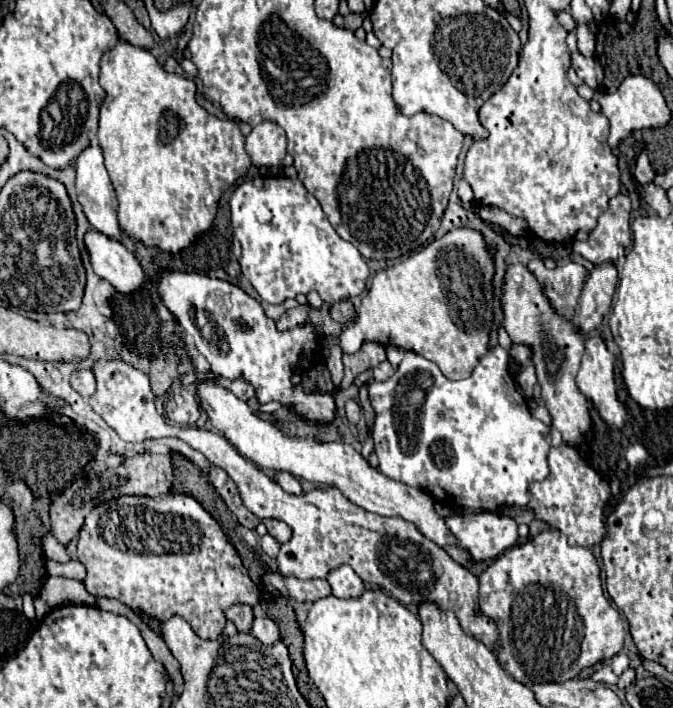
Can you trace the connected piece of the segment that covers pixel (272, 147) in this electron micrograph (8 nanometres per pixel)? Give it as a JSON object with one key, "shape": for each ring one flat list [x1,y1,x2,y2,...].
{"shape":[[260,122,246,136,246,152,254,166,278,166,286,156,286,134,274,122]]}

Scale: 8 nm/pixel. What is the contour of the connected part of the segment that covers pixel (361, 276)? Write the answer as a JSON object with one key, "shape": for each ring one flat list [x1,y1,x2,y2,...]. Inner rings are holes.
{"shape":[[252,178,242,182,232,198,232,232,238,240,242,240,242,256,238,260,242,276,250,280,262,300,270,304,282,304,284,300,292,300,298,294,318,292,322,302,336,304,342,300,350,300,366,290,368,266,364,256,356,246,342,240,332,224,328,222,318,200,304,188,304,184,296,178]]}

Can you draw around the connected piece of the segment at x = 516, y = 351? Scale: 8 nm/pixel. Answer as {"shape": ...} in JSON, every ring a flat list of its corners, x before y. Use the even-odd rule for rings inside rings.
{"shape":[[514,344,512,350,510,350,510,354,512,354,512,358,514,358,516,362,520,362,522,366,526,366,526,364,530,362,530,350,528,350,526,346,518,346,518,344]]}

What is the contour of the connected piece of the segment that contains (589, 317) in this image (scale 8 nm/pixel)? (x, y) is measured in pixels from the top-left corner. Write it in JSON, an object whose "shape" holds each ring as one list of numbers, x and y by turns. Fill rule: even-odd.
{"shape":[[612,262,596,264,594,270,588,274,580,296,580,312,576,314,576,324,584,334,594,330,602,322,604,314,610,310,616,282,618,272]]}

